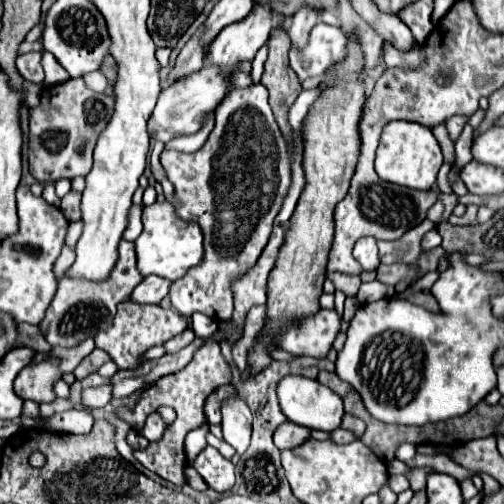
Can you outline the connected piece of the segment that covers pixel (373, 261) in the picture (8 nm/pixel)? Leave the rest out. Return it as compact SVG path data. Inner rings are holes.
M371 236L359 238L353 248L355 260L363 266L363 270L377 270L379 266L379 254L377 254L377 240Z

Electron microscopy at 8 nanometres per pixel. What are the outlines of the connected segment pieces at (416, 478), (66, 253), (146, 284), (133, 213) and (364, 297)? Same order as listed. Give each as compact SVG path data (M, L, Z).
M414 467L410 469L410 474L407 478L414 492L426 488L426 477L430 472L434 472L434 470L429 467Z
M63 246L63 250L61 250L61 254L59 254L59 258L55 260L55 264L53 264L53 272L55 272L55 278L59 280L59 278L63 278L63 274L67 272L67 268L71 268L71 264L75 262L75 252L71 250L71 248L67 248L67 246Z
M147 276L135 290L131 300L139 304L159 304L171 288L171 280L165 280L161 276Z
M133 204L129 208L129 216L127 216L127 228L123 232L123 238L127 240L135 240L141 234L141 210L143 204Z
M373 280L373 282L361 284L361 288L359 288L359 292L357 292L357 300L363 304L363 302L387 298L387 296L391 296L391 294L393 294L393 292L391 292L389 286L383 286L379 280Z

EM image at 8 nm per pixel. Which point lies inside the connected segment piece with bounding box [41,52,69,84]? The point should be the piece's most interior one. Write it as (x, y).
(54, 73)

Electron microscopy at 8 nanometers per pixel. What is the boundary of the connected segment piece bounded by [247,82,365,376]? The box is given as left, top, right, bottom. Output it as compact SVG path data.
M363 82L359 84L337 84L323 90L317 102L311 106L305 124L303 124L303 170L307 186L297 202L297 208L291 216L291 226L287 238L279 250L275 268L267 280L267 304L265 304L265 322L255 338L247 362L251 366L251 376L267 368L271 358L271 346L275 346L277 334L297 318L311 316L319 310L319 296L323 294L327 254L333 242L333 210L347 196L349 182L359 156L359 118L365 102Z

